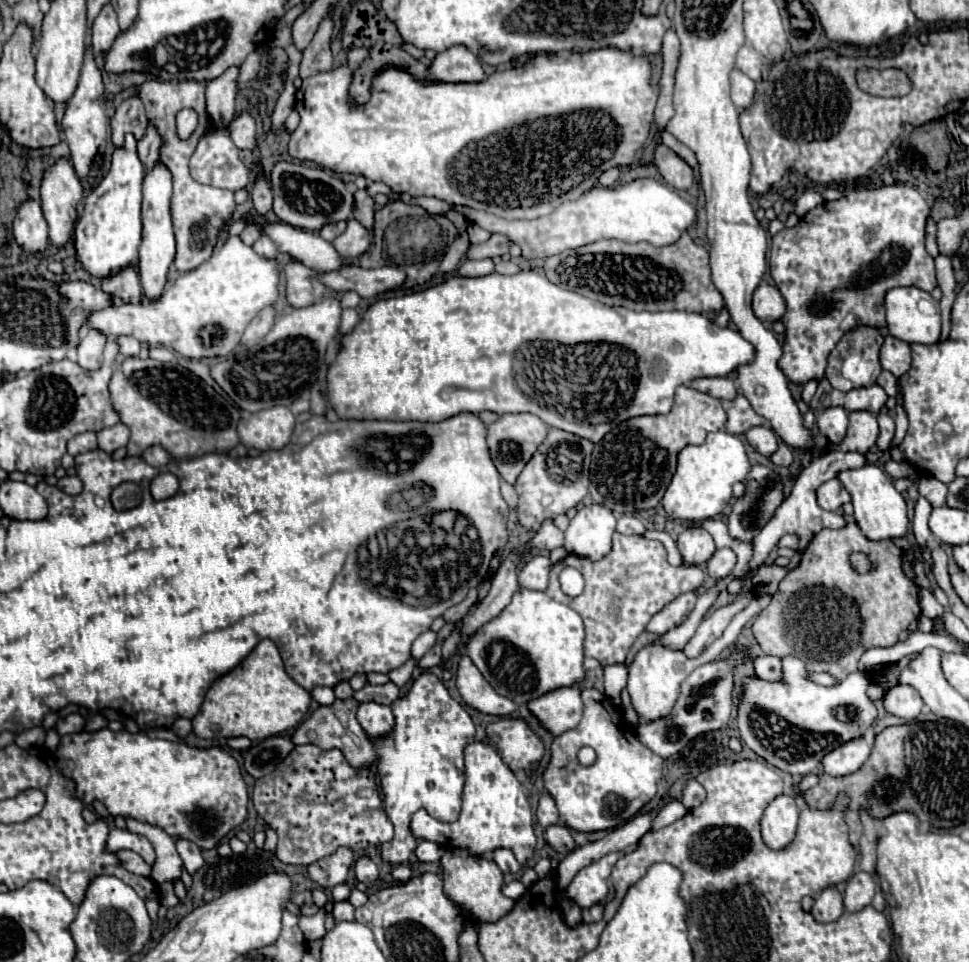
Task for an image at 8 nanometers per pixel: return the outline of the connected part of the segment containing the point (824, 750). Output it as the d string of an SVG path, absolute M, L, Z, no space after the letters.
M786 656L782 660L782 680L766 682L758 676L746 676L742 684L742 700L738 704L738 732L742 742L752 748L758 756L762 756L772 766L790 772L794 776L806 776L814 772L820 760L838 748L840 744L864 736L866 728L876 720L876 706L866 696L866 688L870 684L870 674L864 670L856 670L844 682L828 688L812 682L808 678L806 664L796 656Z

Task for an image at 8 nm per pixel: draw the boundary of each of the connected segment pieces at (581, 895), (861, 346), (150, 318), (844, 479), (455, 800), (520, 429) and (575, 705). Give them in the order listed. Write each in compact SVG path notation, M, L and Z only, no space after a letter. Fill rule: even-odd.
M632 848L618 852L618 854L606 854L600 860L584 866L576 878L570 882L570 886L566 888L566 896L572 898L574 902L578 902L580 908L590 908L592 904L604 902L608 896L608 878L610 878L610 870L616 864L616 860L630 852Z
M856 326L848 330L838 346L832 350L826 366L826 378L834 388L838 388L838 378L840 378L840 362L850 356L850 354L866 354L870 360L878 360L878 352L884 344L884 334L878 328L872 326Z
M230 236L210 260L184 272L166 288L158 302L138 306L108 306L90 312L84 326L96 328L108 338L130 334L140 342L174 348L184 358L226 356L238 348L250 320L268 304L278 300L278 262L260 258L240 236Z
M866 464L858 470L844 470L838 474L838 480L852 496L854 504L854 518L860 530L870 540L886 540L886 538L900 538L908 528L908 514L906 514L906 500L894 488L892 478L874 464Z
M422 672L410 692L404 698L398 698L392 704L392 712L396 716L396 726L392 730L392 734L386 740L376 740L376 752L380 756L378 760L378 774L380 774L380 786L384 792L384 810L388 814L388 818L392 816L392 824L394 824L394 838L388 846L382 844L380 852L382 852L382 860L396 866L408 860L408 856L414 852L416 848L416 836L410 830L410 820L412 816L424 808L432 818L440 820L440 822L454 822L460 814L460 796L462 796L462 786L464 786L464 756L462 750L468 742L474 740L474 722L470 718L470 714L448 694L448 690L444 688L444 684L430 672Z
M502 414L496 422L488 424L488 452L490 458L498 470L498 474L508 482L514 484L526 462L532 458L534 450L542 444L542 440L548 434L548 426L534 414ZM504 442L514 442L514 444L504 444Z
M570 686L566 690L552 690L550 694L528 702L528 710L556 738L562 732L574 728L582 718L580 688Z

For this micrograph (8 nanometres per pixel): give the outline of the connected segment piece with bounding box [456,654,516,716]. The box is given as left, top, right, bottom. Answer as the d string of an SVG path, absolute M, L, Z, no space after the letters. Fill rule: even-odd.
M462 654L460 658L460 666L456 672L456 686L462 700L484 714L510 716L516 710L516 704L500 696L466 654Z

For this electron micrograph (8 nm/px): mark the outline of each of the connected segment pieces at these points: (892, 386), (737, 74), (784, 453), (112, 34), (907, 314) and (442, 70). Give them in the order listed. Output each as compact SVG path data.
M882 370L882 374L878 376L878 384L886 390L888 396L896 396L896 384L898 384L898 378L894 374L890 374L888 370Z
M734 68L730 72L730 84L732 84L732 100L738 108L746 108L752 102L754 96L754 80L748 78L744 72Z
M780 442L780 444L778 444L778 450L772 454L772 462L774 462L776 466L790 466L792 460L794 460L794 456L792 456L790 448L788 448L784 442Z
M106 4L92 24L92 48L94 48L94 52L96 54L106 52L118 34L120 34L120 26L118 26L114 8L112 8L112 4Z
M914 286L894 288L886 294L886 320L888 332L908 344L936 344L940 340L940 310L938 302L924 290Z
M452 46L436 54L428 68L430 82L482 82L484 70L478 56L466 46Z

